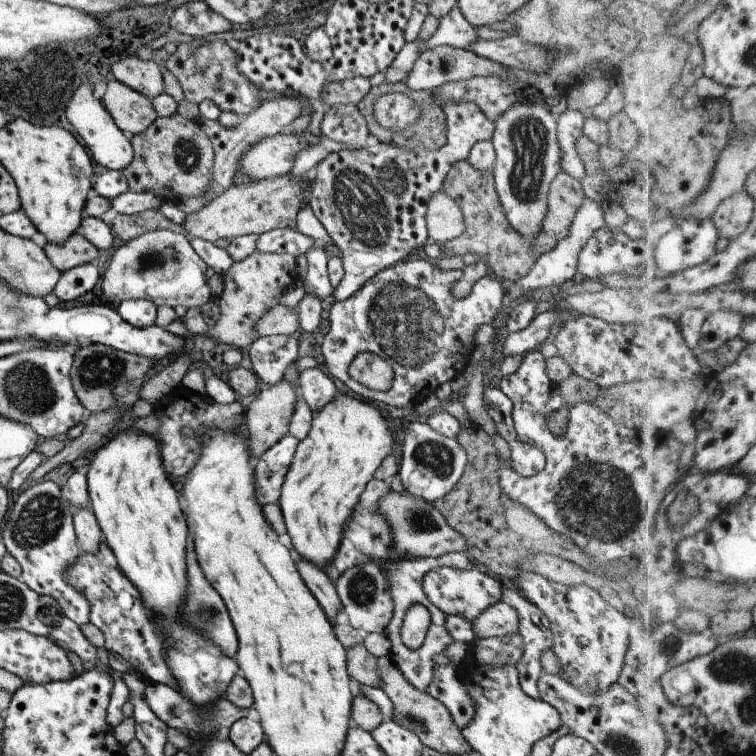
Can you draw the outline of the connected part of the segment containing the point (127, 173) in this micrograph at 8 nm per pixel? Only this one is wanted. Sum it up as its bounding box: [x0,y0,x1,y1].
[122,112,212,201]

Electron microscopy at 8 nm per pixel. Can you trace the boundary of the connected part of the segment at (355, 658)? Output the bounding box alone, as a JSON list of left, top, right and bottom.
[347,644,380,687]

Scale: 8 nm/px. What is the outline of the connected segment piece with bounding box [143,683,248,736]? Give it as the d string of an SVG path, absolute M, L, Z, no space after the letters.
M148 683L146 690L143 692L145 701L150 705L152 712L164 724L169 727L195 734L217 733L220 728L230 728L234 722L246 717L248 709L239 709L234 703L231 703L225 696L218 698L211 705L207 707L196 706L186 695L180 691L173 689L165 684Z

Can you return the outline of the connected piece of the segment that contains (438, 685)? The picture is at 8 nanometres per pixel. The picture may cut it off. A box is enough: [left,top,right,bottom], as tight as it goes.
[427,663,475,727]

